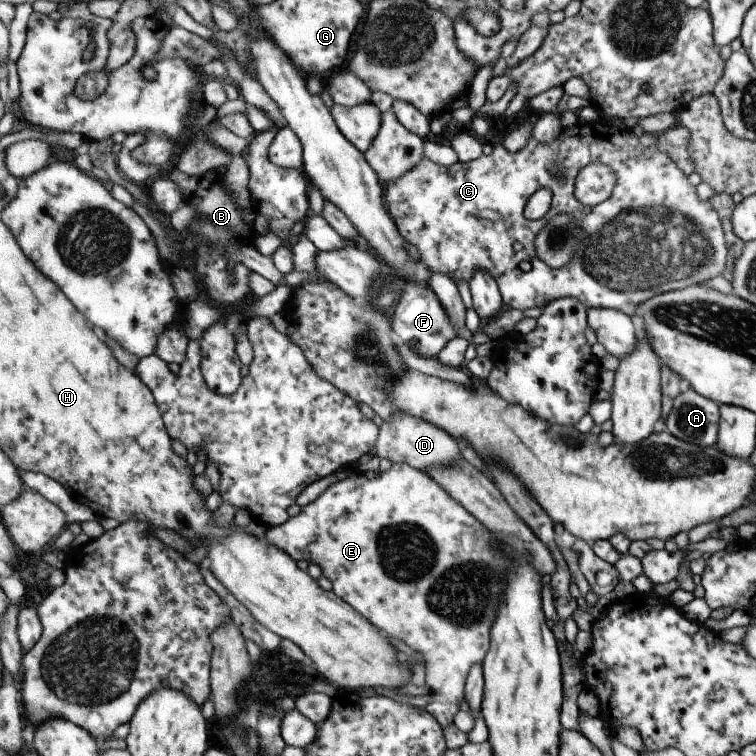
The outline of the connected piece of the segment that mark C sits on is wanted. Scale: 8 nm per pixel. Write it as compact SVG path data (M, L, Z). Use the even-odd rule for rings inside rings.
M579 120L579 122L571 128L563 129L563 132L550 145L539 143L538 140L531 136L527 144L517 153L509 153L502 145L493 146L493 153L483 155L481 158L471 162L459 161L453 166L443 166L433 162L430 158L423 159L415 168L412 168L409 173L405 173L401 178L389 181L385 185L385 199L387 200L388 209L395 216L396 223L400 231L409 243L416 246L418 252L424 259L425 264L433 273L441 273L450 276L455 282L466 280L471 284L479 270L487 271L498 282L502 297L505 304L512 308L526 311L539 307L546 307L554 300L566 297L577 297L589 309L592 308L610 308L623 311L629 315L633 308L637 308L642 302L645 302L649 297L659 293L673 292L683 287L691 285L699 285L708 278L721 275L726 261L726 242L722 231L720 220L717 213L713 210L707 201L701 202L695 194L695 189L687 182L687 177L675 166L672 160L666 153L662 153L659 146L656 144L656 134L643 133L641 136L635 136L630 129L617 129L609 122L604 121L587 122ZM594 162L602 162L609 165L615 173L615 184L610 192L610 197L601 204L589 206L583 204L576 196L576 180L579 171L585 168L588 164ZM558 165L560 167L560 175L555 176L552 173L552 167ZM547 187L553 191L551 208L548 213L540 219L531 220L525 216L525 211L528 206L529 199L540 188ZM561 213L572 214L576 216L576 221L584 228L587 236L591 236L590 241L583 250L576 251L576 255L572 261L563 268L554 269L549 266L537 253L535 242L537 236L547 223Z

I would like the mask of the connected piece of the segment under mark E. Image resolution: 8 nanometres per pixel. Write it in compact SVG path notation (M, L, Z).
M407 463L393 464L391 468L383 473L376 472L373 480L365 478L362 473L350 476L344 481L330 486L323 494L311 504L302 507L302 511L287 523L280 527L267 529L265 537L268 541L283 552L289 553L296 561L305 560L307 563L317 564L322 574L333 584L333 592L343 598L345 602L353 605L363 616L373 621L380 629L384 630L388 636L402 640L413 650L425 657L426 662L426 684L431 692L423 696L412 696L394 692L393 690L373 690L377 695L393 698L403 704L411 704L414 707L424 708L429 711L443 728L447 728L454 723L455 715L460 711L459 702L465 700L466 682L469 673L476 664L483 664L489 652L491 644L491 628L493 620L497 618L500 605L504 602L504 594L508 590L508 573L512 570L514 562L506 555L502 544L496 536L476 517L464 504L461 504L446 488L443 488L427 471L416 469Z

